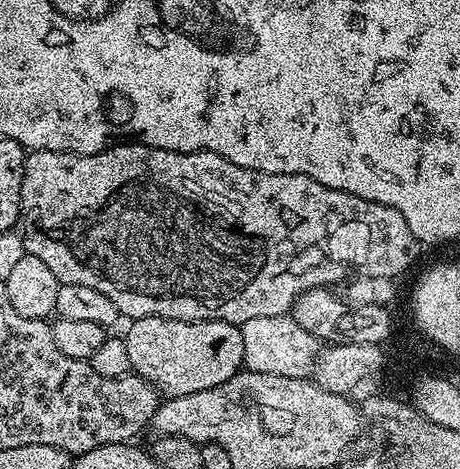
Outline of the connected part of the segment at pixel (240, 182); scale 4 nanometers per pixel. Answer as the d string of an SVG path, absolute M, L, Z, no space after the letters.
M113 143L102 152L90 155L31 150L24 158L18 232L24 244L24 252L42 259L42 263L46 263L50 271L54 271L61 285L94 287L94 291L102 291L102 295L106 295L106 299L114 303L121 318L165 317L175 321L225 321L238 326L244 325L246 319L254 319L262 313L291 314L292 305L306 289L304 265L332 260L336 265L349 265L350 268L357 269L356 273L364 277L399 278L400 273L411 267L416 249L418 250L414 231L410 231L400 212L389 205L367 201L334 187L326 187L306 175L254 171L238 167L238 163L217 153L179 153L139 143Z

